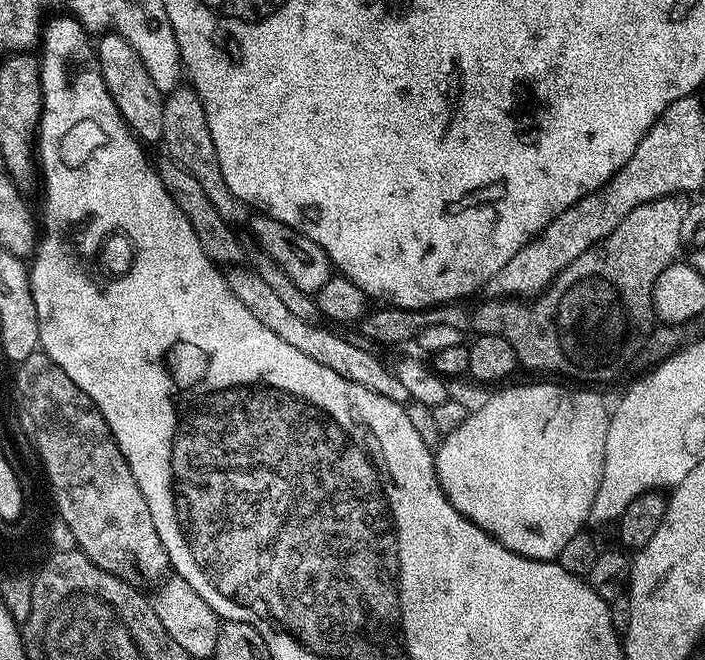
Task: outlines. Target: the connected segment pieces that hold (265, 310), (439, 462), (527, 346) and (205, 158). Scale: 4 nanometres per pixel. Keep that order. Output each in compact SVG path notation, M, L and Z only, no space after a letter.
M232 270L227 273L228 288L238 298L238 302L242 302L242 306L246 306L246 310L250 310L250 314L254 314L254 318L258 318L258 322L262 322L262 326L267 326L273 334L278 334L278 338L283 338L289 346L294 346L302 354L314 358L314 362L318 362L322 366L330 366L330 370L334 370L334 374L342 374L342 378L346 378L350 382L354 382L358 386L366 386L366 390L374 390L374 394L382 394L391 400L404 402L409 399L406 386L402 386L402 382L398 382L395 373L388 367L384 366L372 352L367 352L363 348L363 343L355 344L352 340L347 340L344 336L339 336L331 327L318 328L317 323L308 323L298 318L297 315L291 313L288 307L285 307L281 299L266 286L266 282L251 271L236 272L240 270Z
M548 382L552 384L520 384L517 388L504 388L501 387L499 390L501 392L496 392L492 397L489 398L488 401L485 402L481 408L473 407L466 419L462 422L462 426L458 426L452 432L443 433L442 439L437 447L434 449L434 459L436 462L436 477L438 478L438 482L442 486L442 490L446 494L446 498L451 502L454 506L454 510L458 510L462 515L466 518L470 518L470 522L474 522L479 526L482 530L486 530L486 534L490 534L494 537L498 542L502 542L502 546L506 546L506 550L510 550L514 554L518 554L519 556L525 556L526 558L530 558L531 560L546 560L549 562L555 561L557 557L562 554L562 550L566 547L566 542L570 541L570 538L574 538L575 535L583 533L585 531L586 526L589 523L592 507L594 506L594 498L598 494L598 486L602 482L602 466L604 465L604 459L606 458L606 430L608 429L608 417L610 415L609 405L604 405L604 400L599 396L599 391L596 390L584 390L588 392L579 392L579 387L576 386L568 386L572 388L563 388L563 383L560 382Z
M677 194L674 196L663 196L654 202L646 202L642 206L638 206L630 214L626 214L626 218L622 218L622 222L618 222L618 226L614 229L602 243L598 243L590 250L586 250L578 258L574 258L574 262L570 266L566 266L566 270L562 270L556 275L555 280L548 285L547 289L540 293L538 296L533 296L527 300L524 298L491 298L485 304L480 304L472 313L469 314L463 303L453 302L443 306L437 306L424 310L413 310L410 308L394 308L391 306L376 306L371 310L365 312L364 317L358 321L358 329L365 336L365 341L373 340L376 344L404 344L408 339L419 337L421 330L427 324L445 324L446 326L454 326L455 328L464 330L469 324L473 328L473 333L476 336L485 336L486 334L494 334L506 338L510 342L510 346L514 346L514 354L518 361L519 367L529 368L532 372L549 372L549 377L564 378L560 376L569 376L569 381L580 382L576 380L585 380L585 385L600 386L596 384L604 384L607 380L612 380L615 376L620 376L624 372L624 367L631 362L635 356L639 357L644 351L644 344L648 341L648 337L652 334L654 327L654 313L652 310L652 291L654 290L654 282L658 278L658 274L662 274L662 270L666 270L666 266L677 263L678 257L676 256L682 251L680 243L680 235L682 234L682 222L686 219L686 210L688 209L689 201L683 195Z
M178 86L164 96L162 134L163 147L168 147L167 155L202 185L206 198L210 198L210 203L214 205L214 210L218 210L218 214L232 218L236 208L238 209L238 202L234 194L230 194L226 178L222 178L222 166L218 166L218 150L214 150L214 138L210 138L210 126L206 126L206 112L202 110L202 102L195 88Z

